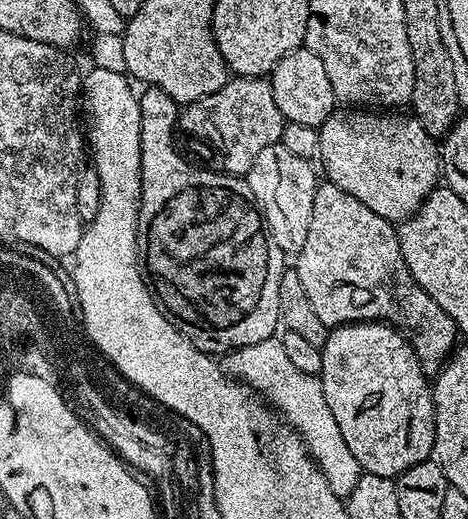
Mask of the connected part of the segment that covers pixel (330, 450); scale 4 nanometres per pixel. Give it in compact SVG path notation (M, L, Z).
M278 336L233 349L222 358L221 364L235 380L242 381L250 389L254 389L264 401L274 406L280 418L305 443L307 454L311 456L321 475L325 475L329 487L333 487L338 497L347 498L353 487L357 487L361 470L357 459L353 459L353 451L349 451L349 446L341 435L341 427L337 427L337 419L333 419L333 411L329 411L329 402L325 400L325 391L318 376L300 371L285 356L285 347Z

